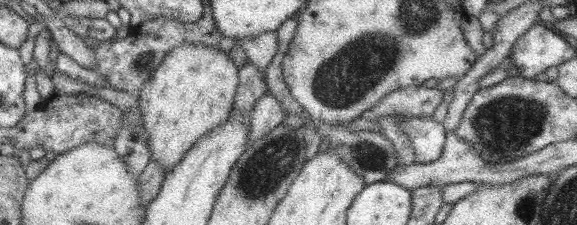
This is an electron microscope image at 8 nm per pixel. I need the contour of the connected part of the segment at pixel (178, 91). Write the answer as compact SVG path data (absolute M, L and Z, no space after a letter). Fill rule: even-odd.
M180 44L164 54L160 64L152 70L152 76L142 84L137 97L142 126L148 134L150 161L155 161L165 173L169 173L202 135L209 133L214 126L228 118L237 87L238 68L228 52L221 51L217 46Z

